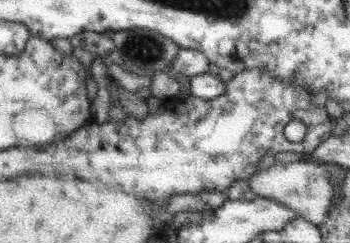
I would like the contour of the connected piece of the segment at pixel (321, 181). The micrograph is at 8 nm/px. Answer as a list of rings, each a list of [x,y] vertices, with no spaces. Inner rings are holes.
[[[305,160],[294,163],[275,163],[267,170],[261,170],[249,179],[249,189],[257,196],[272,199],[281,205],[295,210],[301,219],[321,226],[327,219],[333,196],[333,176],[327,166],[315,165]]]

